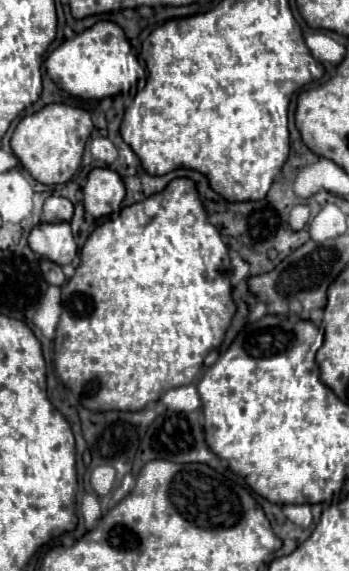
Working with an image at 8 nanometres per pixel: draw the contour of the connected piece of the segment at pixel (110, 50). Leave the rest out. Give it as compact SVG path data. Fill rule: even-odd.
M107 20L97 22L95 26L73 36L71 40L65 40L47 56L45 68L49 78L61 90L85 100L103 100L109 96L129 92L129 88L146 76L146 70L131 50L125 32L115 22Z

